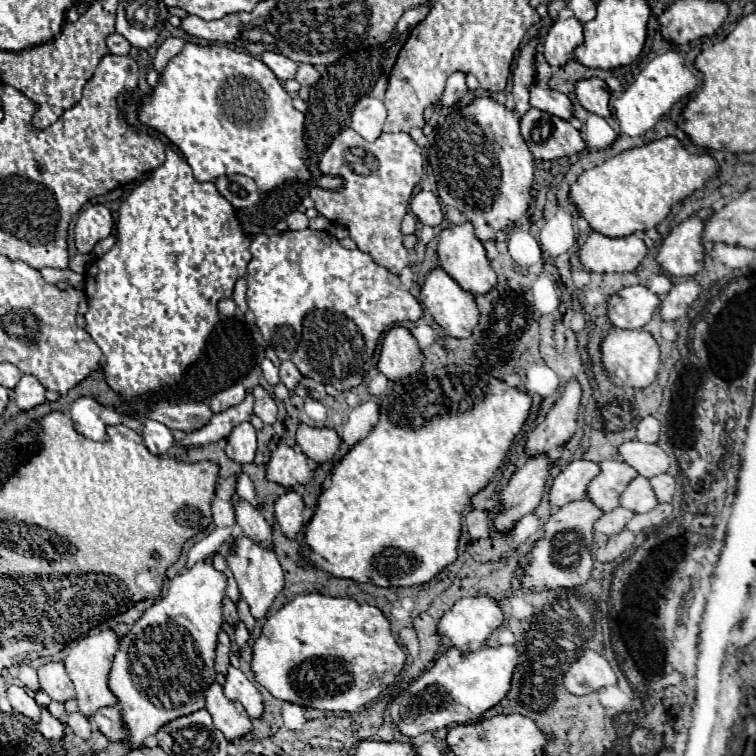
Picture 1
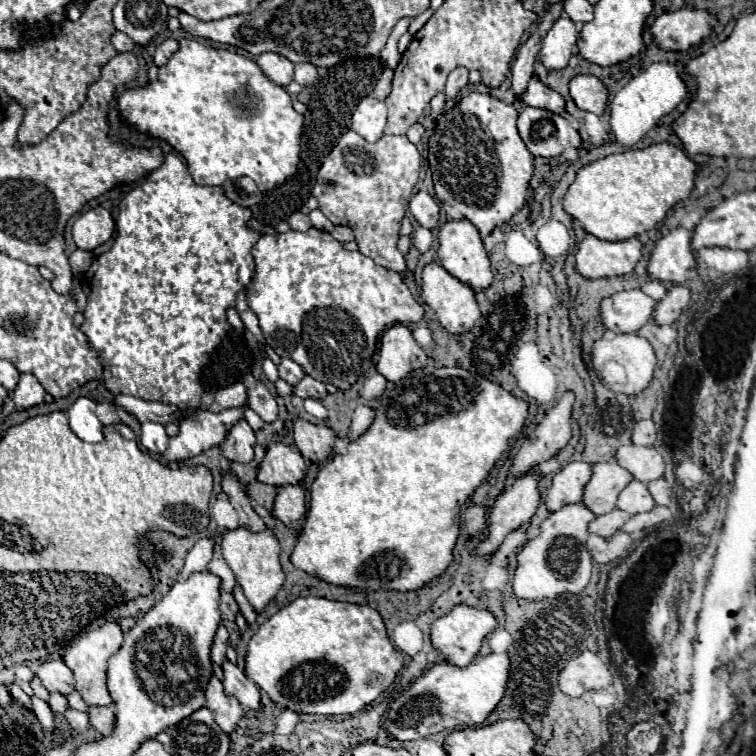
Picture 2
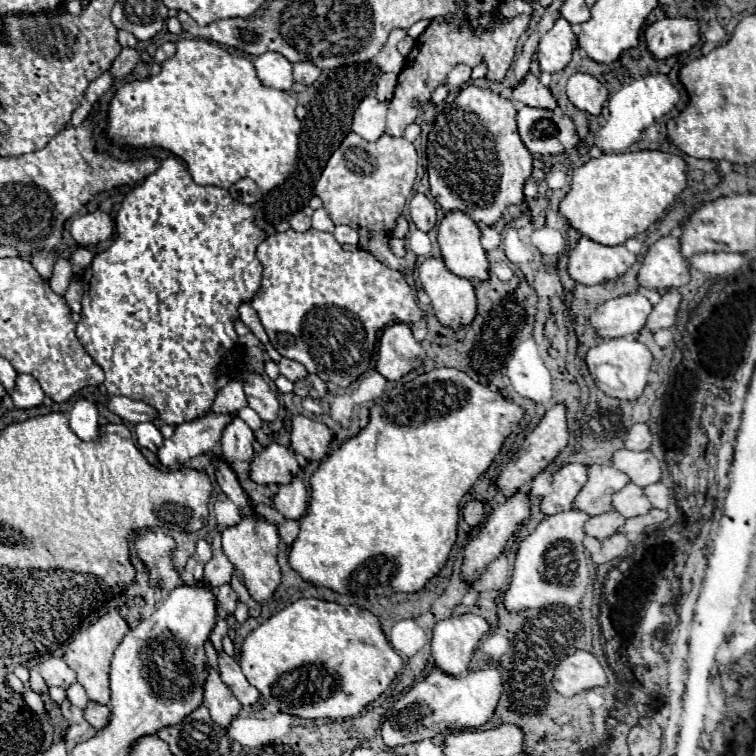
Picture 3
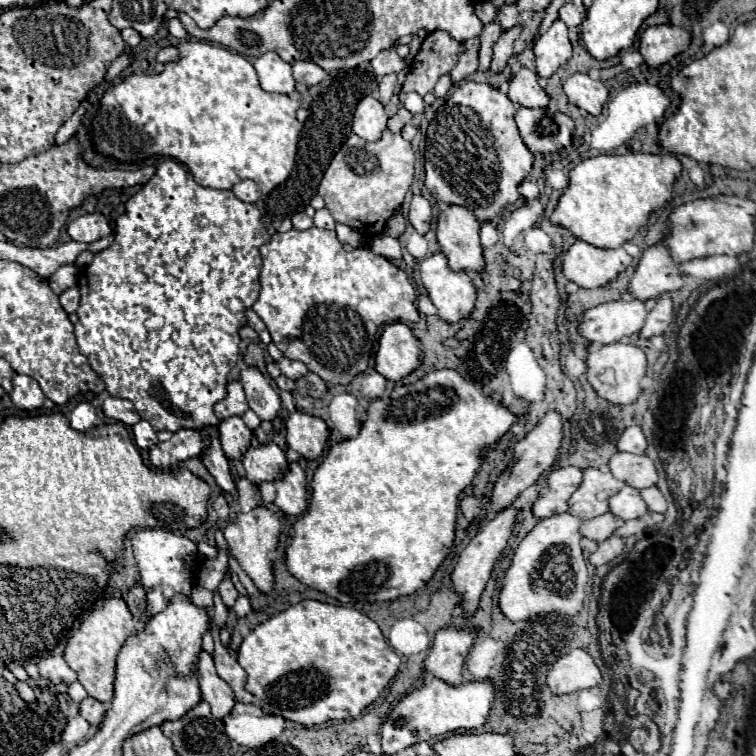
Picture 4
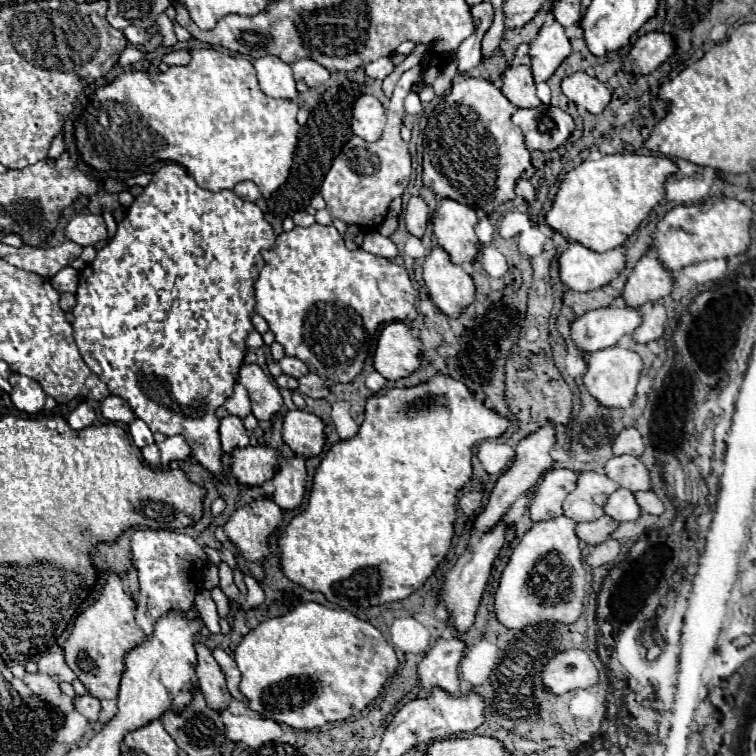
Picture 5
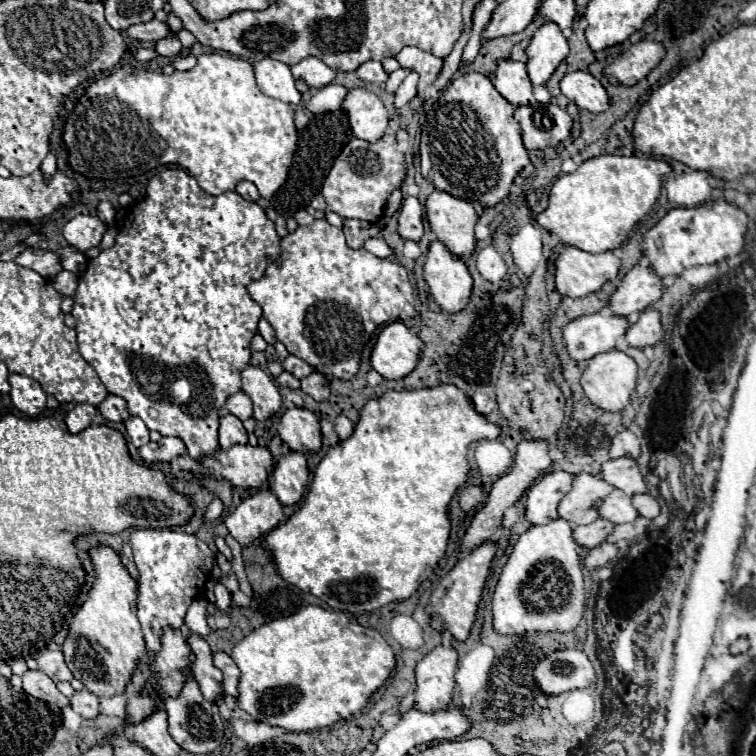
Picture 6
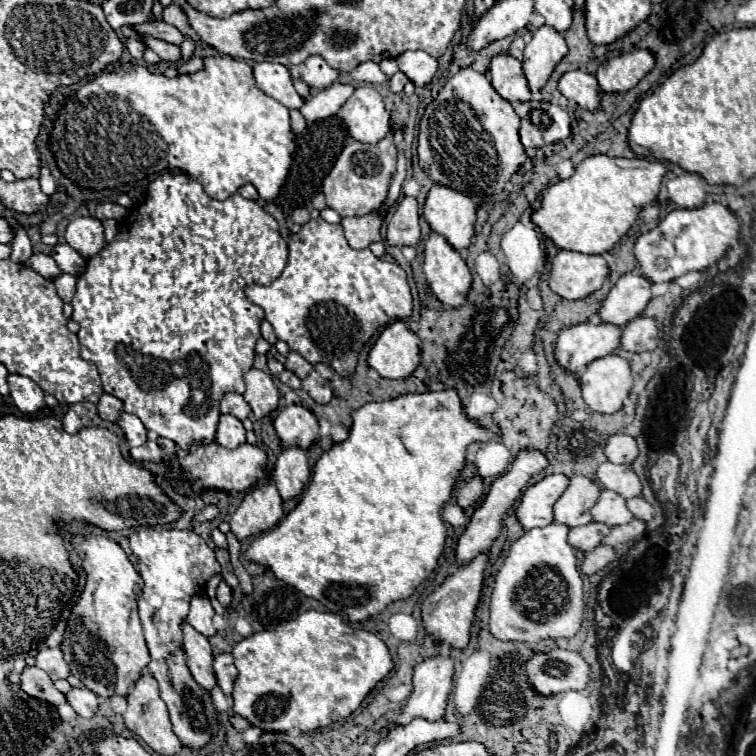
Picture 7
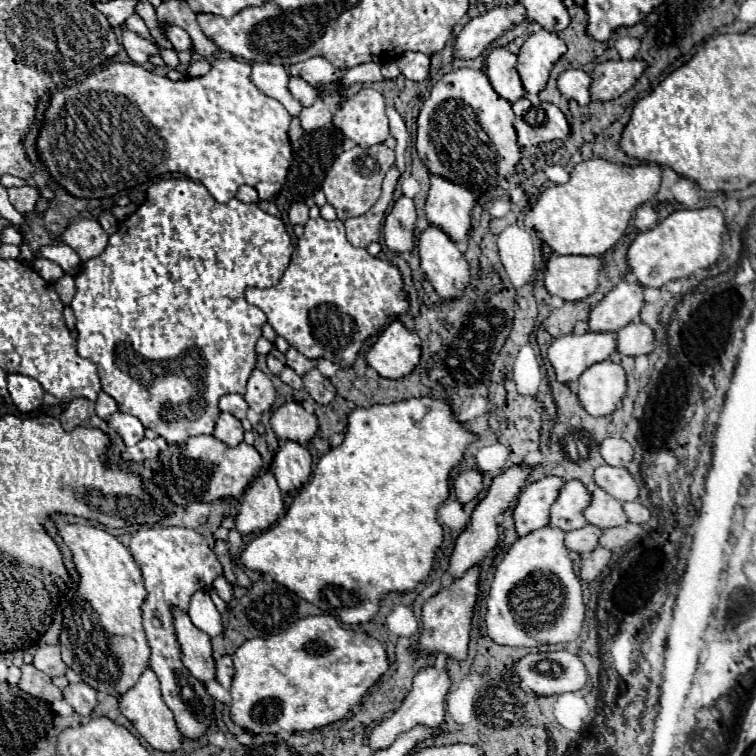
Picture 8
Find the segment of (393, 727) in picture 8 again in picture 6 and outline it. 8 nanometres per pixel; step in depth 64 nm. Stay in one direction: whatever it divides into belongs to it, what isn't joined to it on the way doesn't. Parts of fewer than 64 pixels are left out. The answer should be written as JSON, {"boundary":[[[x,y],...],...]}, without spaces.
{"boundary":[[[438,646],[416,664],[416,710],[438,712],[448,706],[454,690],[456,660],[454,648]]]}

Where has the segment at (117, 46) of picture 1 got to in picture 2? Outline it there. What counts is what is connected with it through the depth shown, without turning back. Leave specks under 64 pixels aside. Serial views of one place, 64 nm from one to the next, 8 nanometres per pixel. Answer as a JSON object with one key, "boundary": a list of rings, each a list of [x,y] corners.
{"boundary":[[[116,32],[116,34],[112,36],[112,46],[114,46],[118,52],[126,52],[126,50],[132,50],[134,42],[132,42],[132,38],[130,38],[128,34]]]}

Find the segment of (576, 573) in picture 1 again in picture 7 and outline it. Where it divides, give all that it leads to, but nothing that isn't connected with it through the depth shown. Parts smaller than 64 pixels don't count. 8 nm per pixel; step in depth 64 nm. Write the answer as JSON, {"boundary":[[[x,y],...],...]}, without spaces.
{"boundary":[[[548,524],[544,528],[532,528],[522,534],[512,546],[496,574],[492,600],[490,600],[490,634],[504,642],[530,642],[536,644],[546,638],[572,638],[578,634],[582,620],[584,620],[584,590],[578,572],[578,592],[574,590],[576,584],[576,556],[574,548],[566,540],[568,526],[562,524]]]}

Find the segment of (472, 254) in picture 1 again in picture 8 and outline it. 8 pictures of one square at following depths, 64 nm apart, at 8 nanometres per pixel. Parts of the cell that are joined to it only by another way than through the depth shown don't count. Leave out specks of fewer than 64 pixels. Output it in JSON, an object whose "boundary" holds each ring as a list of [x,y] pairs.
{"boundary":[[[430,176],[426,216],[430,224],[442,228],[454,242],[468,238],[474,196],[468,188],[458,186],[442,176]]]}

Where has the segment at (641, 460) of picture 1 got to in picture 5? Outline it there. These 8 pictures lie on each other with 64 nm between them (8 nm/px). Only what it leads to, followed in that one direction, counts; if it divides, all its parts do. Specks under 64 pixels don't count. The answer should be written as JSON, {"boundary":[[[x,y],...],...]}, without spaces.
{"boundary":[[[612,456],[606,466],[604,472],[610,480],[618,482],[622,488],[630,490],[630,492],[638,492],[638,490],[648,490],[650,488],[650,476],[648,470],[644,468],[642,460],[636,456]]]}

